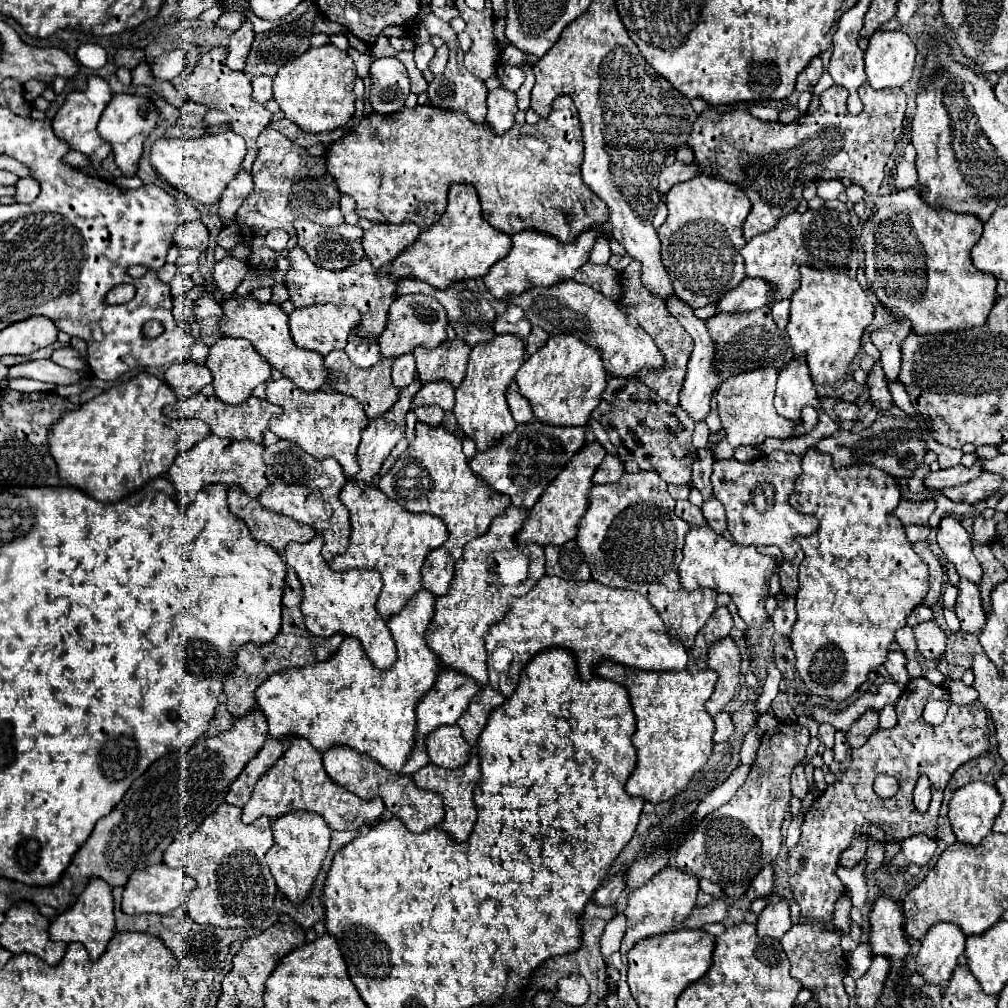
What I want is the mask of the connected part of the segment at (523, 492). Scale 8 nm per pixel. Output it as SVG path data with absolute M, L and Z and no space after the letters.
M540 424L540 436L530 438L504 436L504 440L500 440L500 448L492 448L492 452L476 452L474 460L470 462L470 468L474 476L478 476L484 484L488 484L494 492L506 494L510 496L514 506L530 510L540 498L540 494L548 488L548 484L564 470L570 458L578 454L584 444L586 444L586 426L562 428Z

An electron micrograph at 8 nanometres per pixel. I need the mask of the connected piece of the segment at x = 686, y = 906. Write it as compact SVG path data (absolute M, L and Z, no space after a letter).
M668 866L668 868L660 870L646 884L636 888L630 894L628 906L624 910L624 914L628 916L628 930L622 938L620 954L626 954L626 950L630 950L636 942L640 942L648 936L656 936L656 934L664 934L664 932L672 932L672 930L680 928L682 920L686 920L686 916L696 906L698 890L700 890L698 878L692 872L682 872L676 866Z

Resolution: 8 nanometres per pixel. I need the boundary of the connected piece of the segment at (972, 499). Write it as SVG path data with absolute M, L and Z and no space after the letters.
M982 472L978 478L970 480L964 486L956 486L956 488L946 488L942 490L942 494L946 498L950 498L952 502L964 502L964 504L976 504L980 500L986 500L992 492L996 492L1000 488L1002 480L1000 476L994 476L994 480L990 480L990 474Z

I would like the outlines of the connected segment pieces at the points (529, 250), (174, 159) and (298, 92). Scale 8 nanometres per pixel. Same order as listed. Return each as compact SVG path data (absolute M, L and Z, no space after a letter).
M536 230L518 232L512 236L512 248L510 248L508 256L502 258L500 262L496 262L490 268L488 276L484 276L482 280L494 298L508 304L510 298L520 296L522 292L530 290L534 286L548 288L548 286L560 284L564 280L570 280L576 274L576 270L584 262L588 262L588 256L590 256L590 250L592 250L596 238L598 238L598 232L590 230L586 234L580 234L574 244L560 244L556 238L552 238L548 234L540 234Z
M232 130L220 134L206 134L202 138L160 138L152 144L150 164L154 172L180 188L188 198L200 204L218 204L228 182L240 172L246 156L246 142Z
M324 44L320 48L310 48L304 56L284 64L284 68L280 68L278 76L274 78L274 100L278 102L280 110L284 112L284 116L294 122L298 128L302 128L304 132L330 132L336 128L342 128L352 116L354 116L354 80L356 80L356 68L352 58L348 56L348 52L338 50L334 44Z

